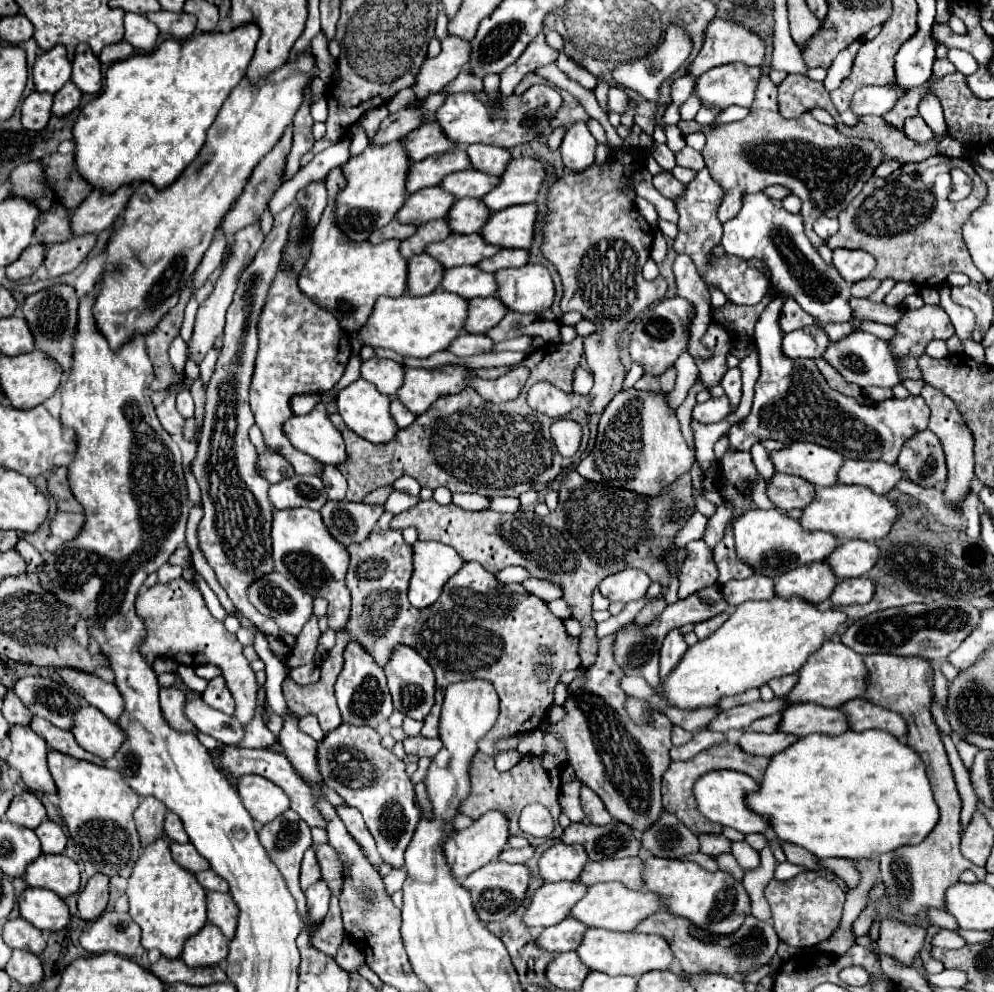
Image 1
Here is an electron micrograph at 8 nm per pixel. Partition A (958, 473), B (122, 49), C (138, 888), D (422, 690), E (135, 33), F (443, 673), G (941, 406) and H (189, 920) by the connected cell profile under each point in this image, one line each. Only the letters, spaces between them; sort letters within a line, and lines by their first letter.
A G
B
C H
D
E
F

